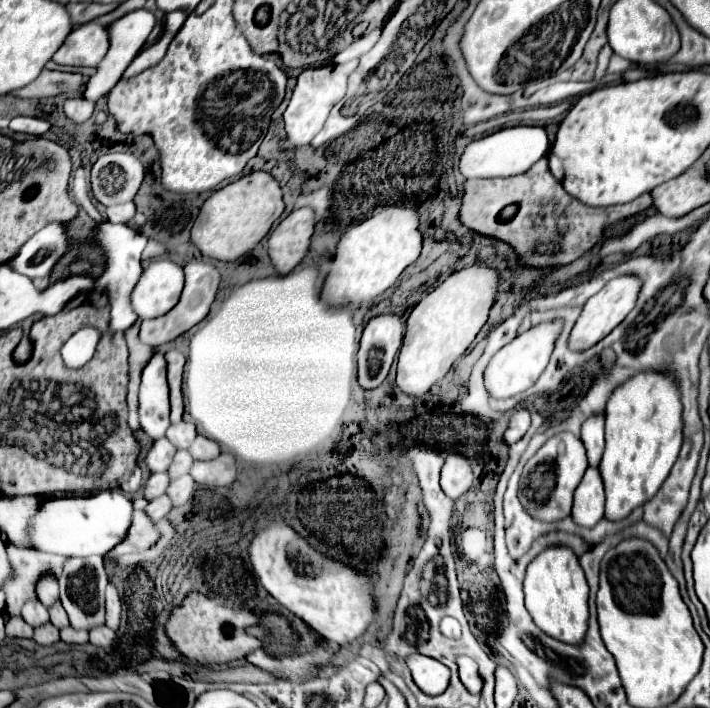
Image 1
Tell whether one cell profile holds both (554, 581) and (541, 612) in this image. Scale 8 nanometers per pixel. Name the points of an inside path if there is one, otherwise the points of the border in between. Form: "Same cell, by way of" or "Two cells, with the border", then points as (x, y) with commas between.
Same cell, by way of (545, 596)

